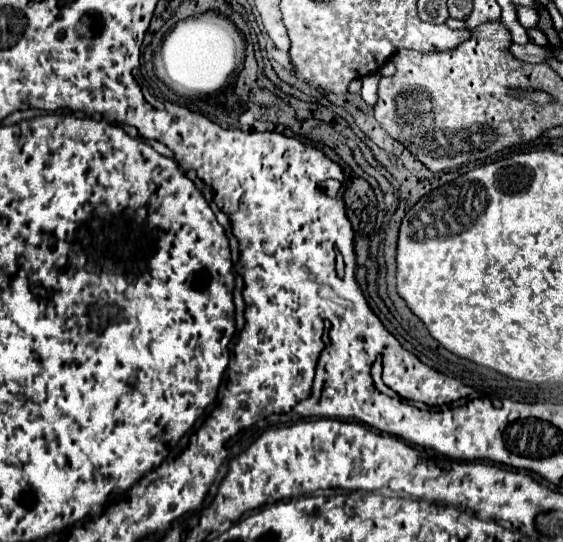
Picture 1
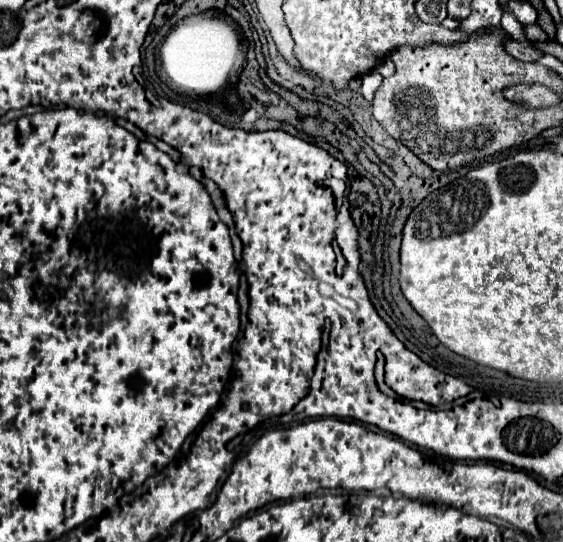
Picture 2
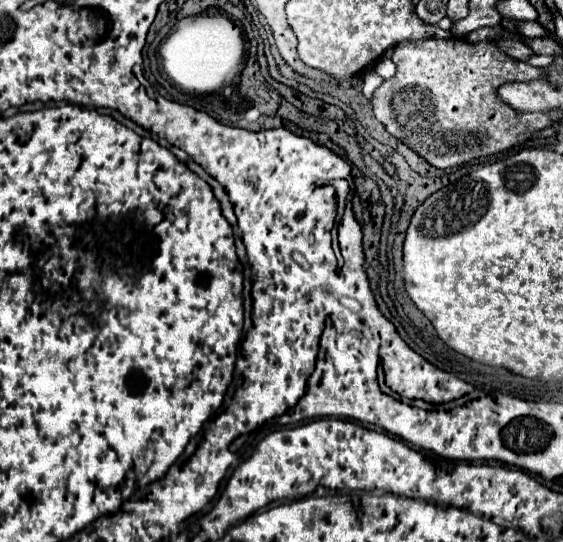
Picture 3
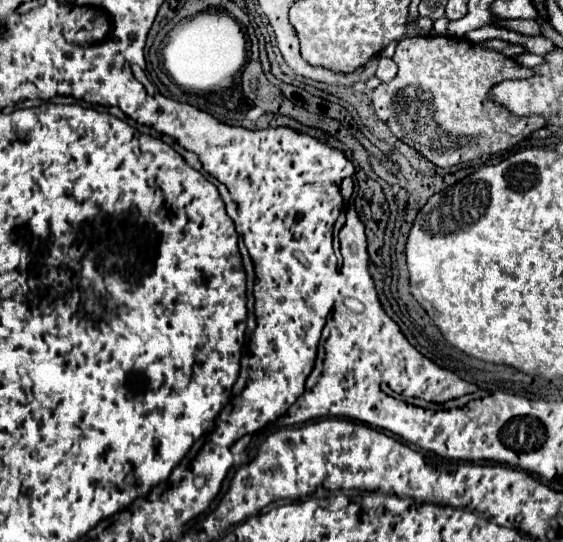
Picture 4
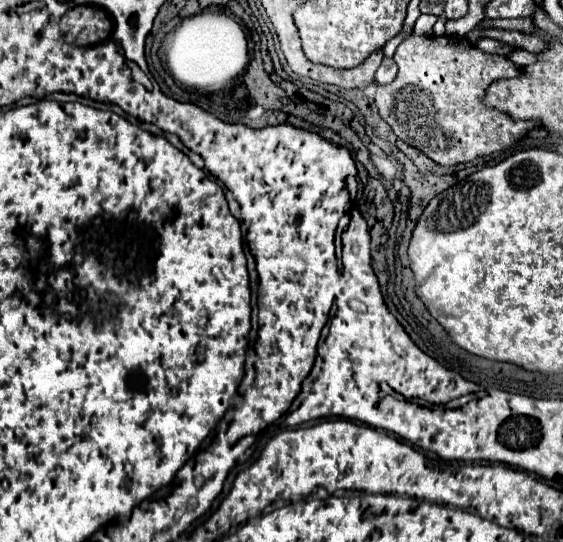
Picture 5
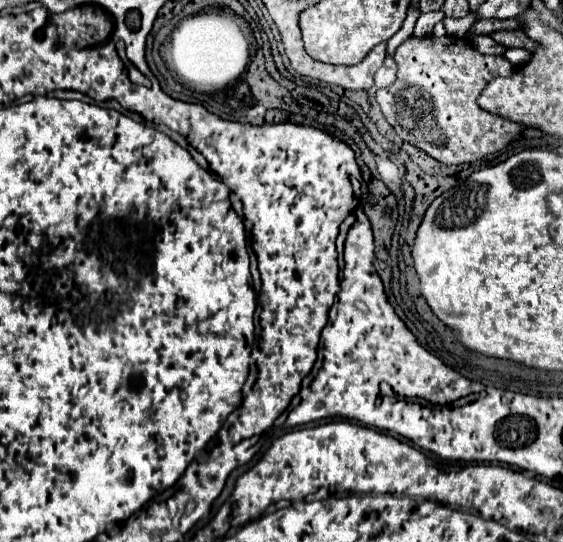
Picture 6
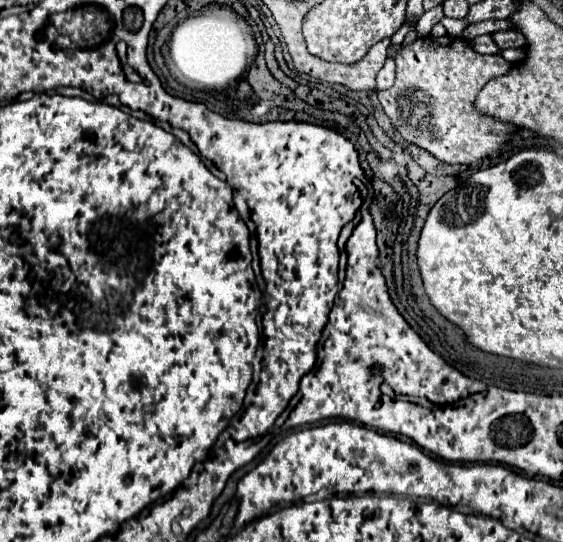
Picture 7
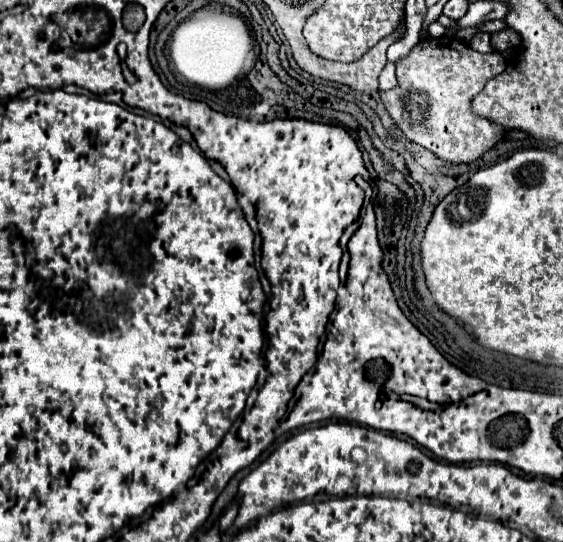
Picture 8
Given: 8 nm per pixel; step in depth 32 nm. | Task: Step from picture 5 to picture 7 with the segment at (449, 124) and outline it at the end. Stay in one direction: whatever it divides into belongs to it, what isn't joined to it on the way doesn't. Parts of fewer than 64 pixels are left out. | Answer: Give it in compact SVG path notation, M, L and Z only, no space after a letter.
M424 36L396 56L396 84L390 90L378 90L378 100L404 140L428 150L442 162L470 164L498 150L514 130L474 110L474 98L484 84L508 68L510 62L500 54L478 54L460 38L446 42L446 36Z

